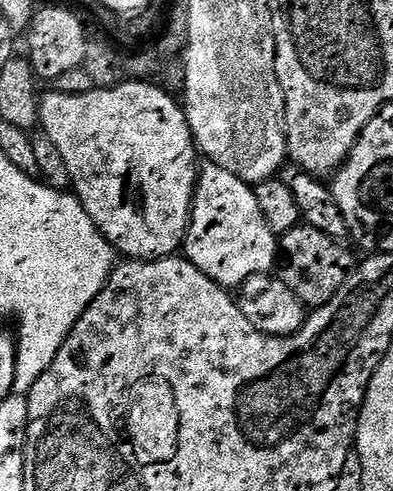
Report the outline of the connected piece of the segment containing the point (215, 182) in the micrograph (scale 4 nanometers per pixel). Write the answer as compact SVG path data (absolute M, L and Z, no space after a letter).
M206 162L200 168L193 192L193 209L189 212L189 228L183 244L184 257L222 289L237 289L249 278L268 276L274 270L278 250L278 236L267 229L253 187L235 177L235 173L227 173L227 169L217 163Z

